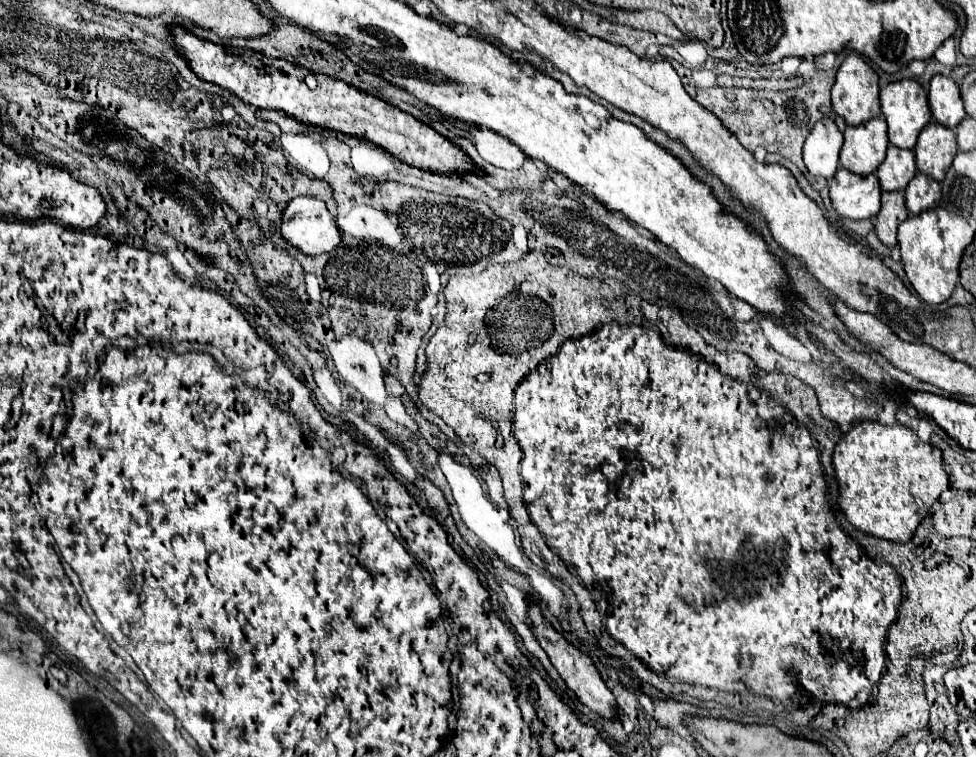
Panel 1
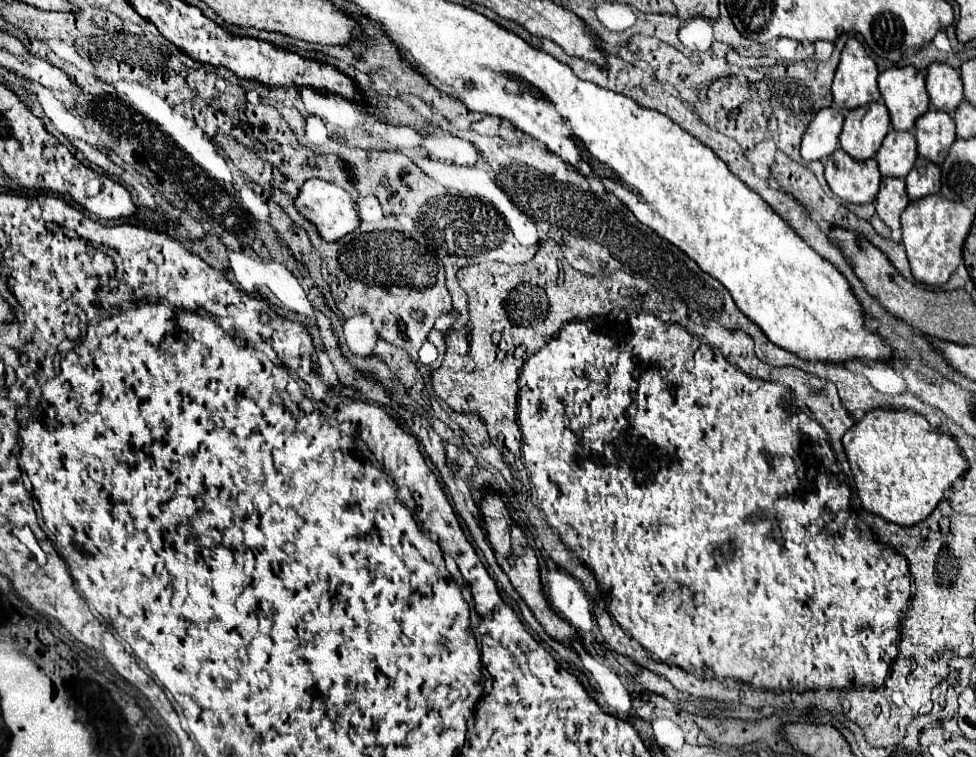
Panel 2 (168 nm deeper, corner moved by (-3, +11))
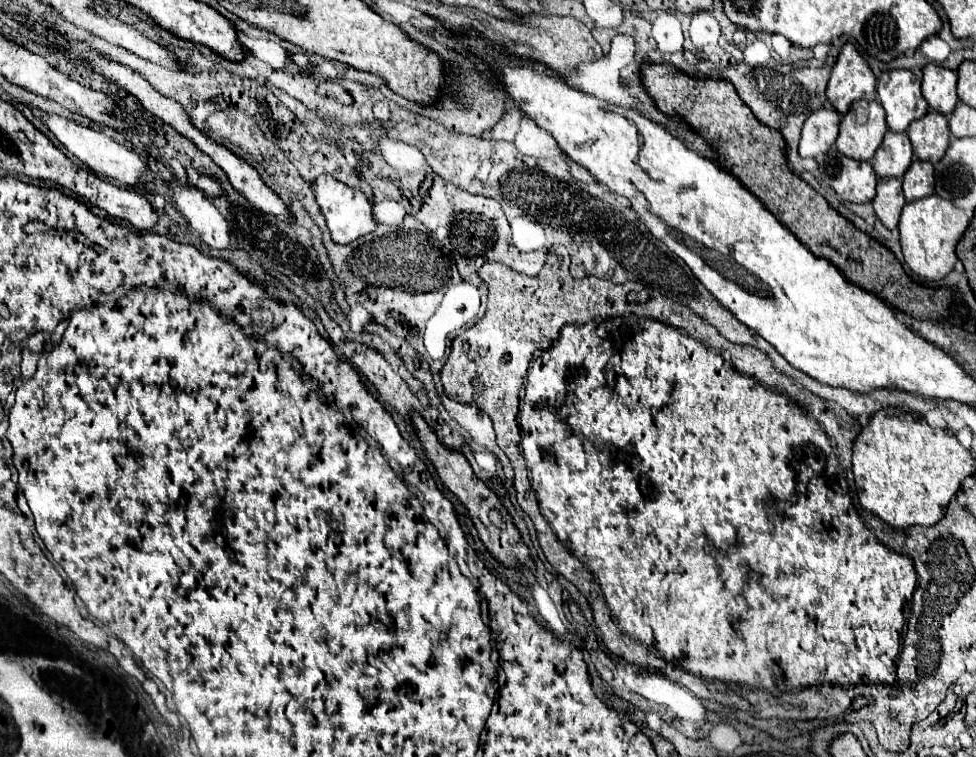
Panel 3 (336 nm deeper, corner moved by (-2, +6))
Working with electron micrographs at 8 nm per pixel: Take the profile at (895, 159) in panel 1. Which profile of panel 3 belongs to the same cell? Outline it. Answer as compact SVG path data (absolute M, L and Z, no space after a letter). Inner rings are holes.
M887 132L883 144L873 156L875 174L881 178L903 178L913 160L913 148L907 134Z

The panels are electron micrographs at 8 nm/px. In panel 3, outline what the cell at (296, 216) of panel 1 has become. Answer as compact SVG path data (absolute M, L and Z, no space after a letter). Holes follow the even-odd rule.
M319 176L313 184L313 194L315 194L315 202L331 230L331 238L337 244L349 244L353 240L357 240L359 236L365 236L369 232L375 230L375 220L371 214L371 204L369 200L363 196L363 192L353 190L349 186L345 186L343 182L337 182L331 176Z

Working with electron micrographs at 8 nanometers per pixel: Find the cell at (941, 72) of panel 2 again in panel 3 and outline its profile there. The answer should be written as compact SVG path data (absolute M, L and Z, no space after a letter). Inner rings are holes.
M927 64L923 68L921 92L931 110L949 116L957 106L957 72L941 68L937 64Z

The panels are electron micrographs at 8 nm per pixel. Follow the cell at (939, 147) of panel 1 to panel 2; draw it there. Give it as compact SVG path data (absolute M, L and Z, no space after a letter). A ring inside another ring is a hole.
M930 109L926 115L916 119L914 137L918 143L918 155L940 165L948 155L948 147L956 139L954 119L944 111Z

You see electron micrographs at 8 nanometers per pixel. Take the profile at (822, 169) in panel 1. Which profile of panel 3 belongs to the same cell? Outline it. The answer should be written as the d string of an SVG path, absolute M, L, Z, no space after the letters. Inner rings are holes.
M821 108L813 112L801 132L799 156L815 158L835 146L835 138L839 132L841 116L831 108Z

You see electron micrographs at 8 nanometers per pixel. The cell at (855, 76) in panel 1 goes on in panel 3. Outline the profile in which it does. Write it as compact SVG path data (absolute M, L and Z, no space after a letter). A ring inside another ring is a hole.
M845 44L831 70L827 98L839 114L845 114L855 100L875 100L877 80L853 44Z

